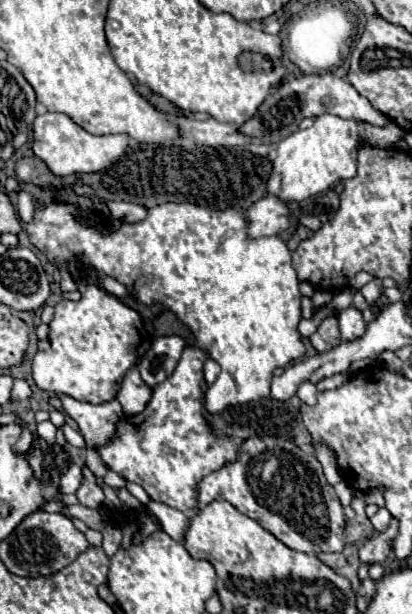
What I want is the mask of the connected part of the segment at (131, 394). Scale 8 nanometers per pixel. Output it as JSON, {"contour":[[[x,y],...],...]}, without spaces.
{"contour":[[[134,365],[126,373],[126,377],[122,381],[122,387],[118,391],[118,397],[116,397],[120,401],[120,405],[122,405],[124,415],[134,417],[136,413],[142,413],[144,407],[148,405],[150,397],[152,397],[152,391],[146,385],[142,385],[142,379],[138,375],[138,367]]]}

